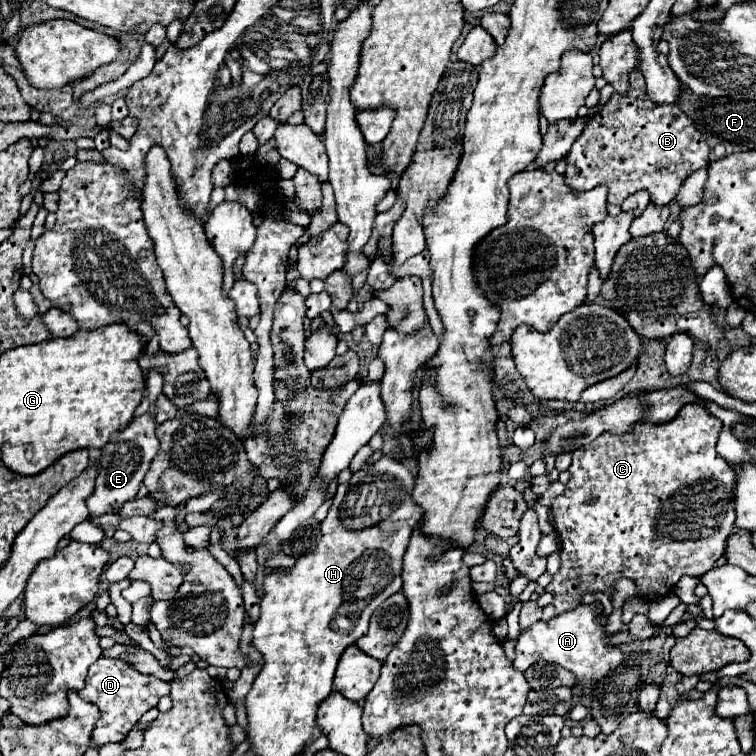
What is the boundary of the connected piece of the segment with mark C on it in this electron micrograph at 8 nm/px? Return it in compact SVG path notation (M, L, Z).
M687 403L687 405L681 407L677 417L667 421L667 423L661 423L661 425L641 423L641 429L633 429L631 433L623 433L623 435L601 433L589 445L583 445L583 447L573 451L573 461L571 461L571 467L567 469L571 473L571 479L565 485L565 491L559 497L555 497L553 505L551 505L551 513L553 513L553 521L555 521L555 531L561 537L561 569L553 575L553 581L547 585L547 591L551 591L555 595L553 605L555 605L557 613L575 609L581 603L581 595L585 595L585 593L595 593L595 591L609 593L611 585L619 577L633 579L637 583L637 589L639 589L637 597L649 599L649 595L659 595L661 597L661 595L671 593L671 589L675 587L679 577L683 577L683 575L701 577L703 573L707 573L713 567L713 563L725 551L727 537L735 529L735 505L733 505L735 497L733 497L733 491L735 491L737 471L723 457L719 457L717 451L715 451L715 443L717 443L719 433L721 433L721 421L717 417L713 417L701 403Z

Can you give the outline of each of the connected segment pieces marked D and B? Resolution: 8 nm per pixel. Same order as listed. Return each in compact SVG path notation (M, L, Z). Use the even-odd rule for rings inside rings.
M99 657L91 667L85 681L85 687L79 691L79 695L85 701L91 701L99 707L101 717L93 729L93 741L103 743L119 743L123 741L125 733L139 721L139 717L157 705L157 701L169 693L169 683L155 679L151 675L139 673L133 665L127 665L127 661L117 661L111 657Z
M633 71L629 91L625 95L613 93L607 105L587 121L583 137L575 141L567 155L565 181L571 189L583 191L607 185L607 199L613 205L621 205L627 195L639 189L647 189L655 205L667 205L675 199L683 181L707 163L709 147L693 121L679 105L655 105L647 97L643 73ZM627 137L633 137L633 141Z

